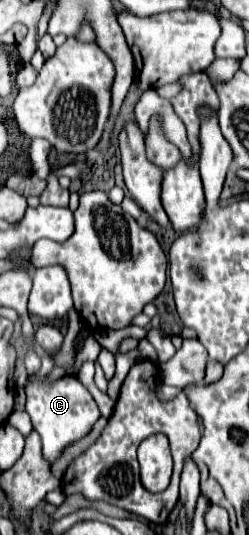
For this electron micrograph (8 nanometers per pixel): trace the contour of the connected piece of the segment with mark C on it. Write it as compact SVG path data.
M65 375L55 381L47 381L45 377L31 377L25 385L25 395L25 411L33 421L33 429L41 435L45 459L51 463L59 457L63 447L87 435L93 423L99 419L99 407L95 399L75 375Z

